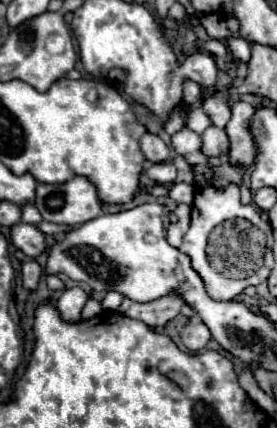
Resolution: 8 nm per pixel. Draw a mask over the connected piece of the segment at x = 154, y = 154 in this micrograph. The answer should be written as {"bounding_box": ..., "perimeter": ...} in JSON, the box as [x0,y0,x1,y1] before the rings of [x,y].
{"bounding_box":[139,134,169,162],"perimeter":[[[143,134],[139,138],[139,146],[141,146],[141,152],[145,154],[145,158],[149,162],[165,162],[169,158],[169,148],[155,134]]]}

